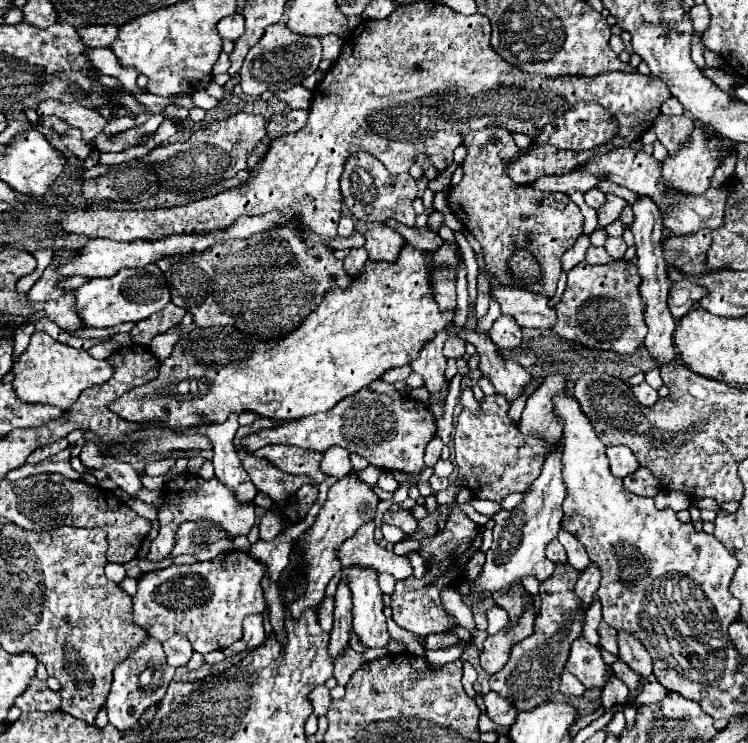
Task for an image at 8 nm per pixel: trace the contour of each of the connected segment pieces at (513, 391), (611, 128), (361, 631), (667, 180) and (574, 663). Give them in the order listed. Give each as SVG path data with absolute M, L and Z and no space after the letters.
M463 329L457 331L457 335L477 347L477 353L481 355L479 369L481 373L493 383L499 395L503 395L509 403L513 403L517 397L525 393L525 389L531 385L533 377L515 361L503 361L497 355L497 347L491 343L487 335L479 335L477 331L465 333Z
M577 103L569 111L545 125L543 133L534 144L551 144L561 149L581 151L593 149L607 139L611 139L617 131L615 119L601 111L595 103Z
M343 567L341 575L347 579L347 585L353 595L353 631L367 647L387 647L389 645L389 631L383 615L383 593L377 585L377 571L371 567Z
M695 129L691 133L691 141L687 147L681 147L679 155L675 157L667 157L667 161L663 163L663 183L675 191L675 193L681 193L681 195L701 195L709 189L711 185L711 177L713 177L713 171L715 167L719 165L719 149L725 147L725 145L731 145L729 139L721 141L719 135L713 135L707 139L707 135L703 133L703 129Z
M583 635L575 639L571 647L567 671L573 673L586 689L604 688L613 679L613 675L609 675L609 665L601 657L601 647L591 645Z

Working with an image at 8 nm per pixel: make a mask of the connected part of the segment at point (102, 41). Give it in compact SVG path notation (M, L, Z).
M91 25L81 27L79 33L83 43L87 43L87 47L109 47L117 39L119 29L113 25Z

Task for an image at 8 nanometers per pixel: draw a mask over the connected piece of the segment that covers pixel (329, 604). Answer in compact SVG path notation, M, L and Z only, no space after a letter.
M327 597L319 605L319 625L327 633L331 633L331 629L333 629L333 607L335 607L333 599L327 599Z

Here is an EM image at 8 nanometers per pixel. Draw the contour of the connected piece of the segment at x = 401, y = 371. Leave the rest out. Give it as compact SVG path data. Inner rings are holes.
M397 367L397 369L389 369L385 371L385 375L381 377L381 381L387 381L387 383L395 383L395 381L403 381L407 375L411 373L411 367Z

